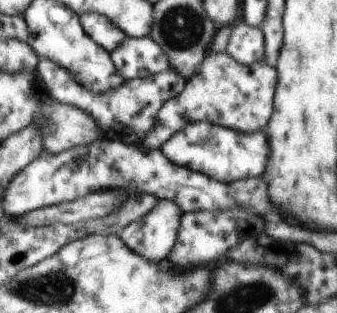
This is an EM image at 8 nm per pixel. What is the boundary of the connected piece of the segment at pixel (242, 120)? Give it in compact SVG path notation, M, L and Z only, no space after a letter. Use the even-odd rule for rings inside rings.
M226 50L210 52L197 73L187 80L185 90L163 104L154 131L142 140L141 146L159 149L174 133L196 121L209 122L244 134L254 134L267 128L276 83L277 70L264 59L251 65L243 65L234 60Z

